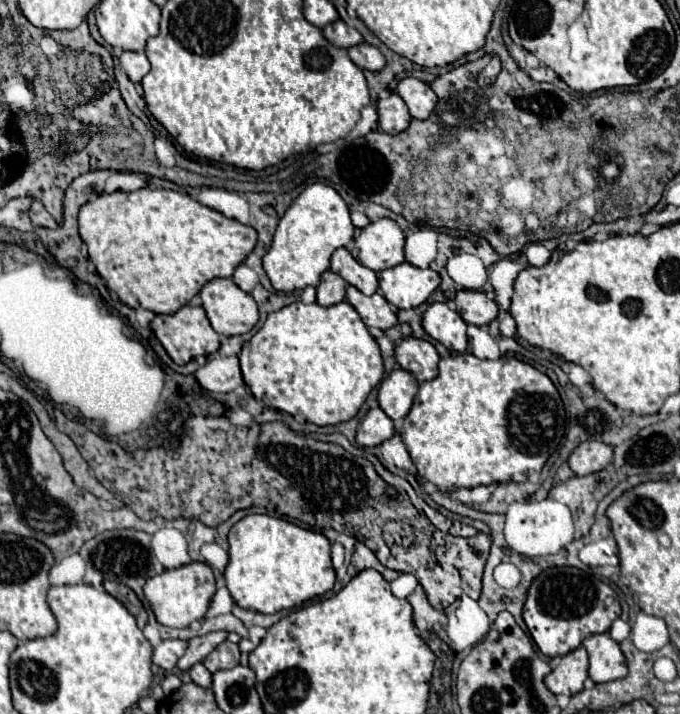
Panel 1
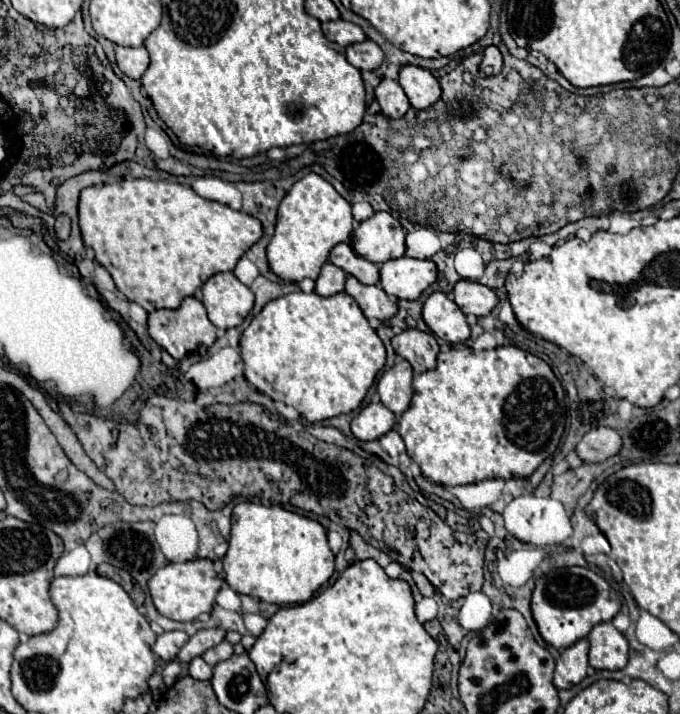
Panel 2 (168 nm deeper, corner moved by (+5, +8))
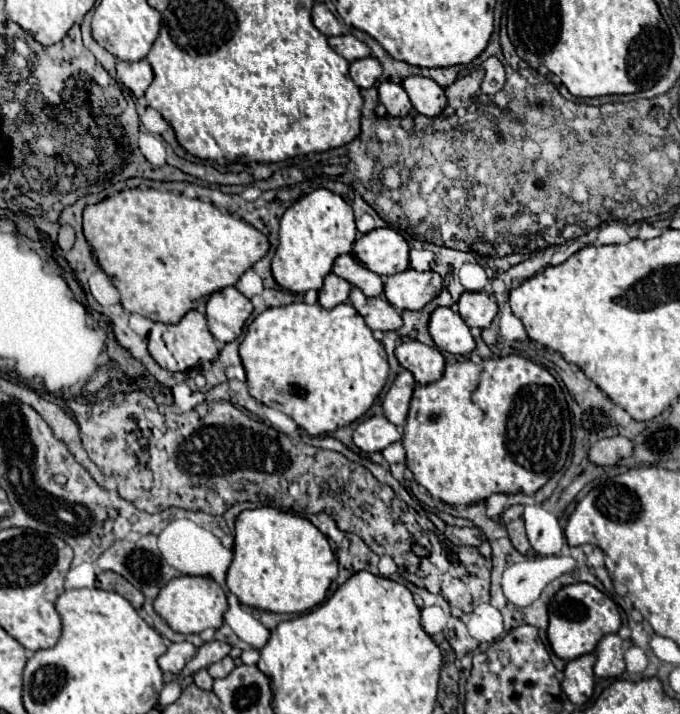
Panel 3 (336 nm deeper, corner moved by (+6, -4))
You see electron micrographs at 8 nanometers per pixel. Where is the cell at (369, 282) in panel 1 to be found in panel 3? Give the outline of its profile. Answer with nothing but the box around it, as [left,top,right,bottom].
[333,254,383,296]

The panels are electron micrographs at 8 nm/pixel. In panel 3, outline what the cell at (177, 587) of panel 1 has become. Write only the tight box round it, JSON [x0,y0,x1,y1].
[153,576,227,634]

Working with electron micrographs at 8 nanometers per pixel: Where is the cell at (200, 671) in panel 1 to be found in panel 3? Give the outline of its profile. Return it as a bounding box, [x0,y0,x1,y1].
[193,670,213,690]

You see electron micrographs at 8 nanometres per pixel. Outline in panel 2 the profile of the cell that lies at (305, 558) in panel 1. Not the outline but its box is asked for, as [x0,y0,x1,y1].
[224,502,334,604]

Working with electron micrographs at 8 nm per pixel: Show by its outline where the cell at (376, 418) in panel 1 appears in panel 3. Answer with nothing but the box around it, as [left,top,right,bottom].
[353,416,401,452]

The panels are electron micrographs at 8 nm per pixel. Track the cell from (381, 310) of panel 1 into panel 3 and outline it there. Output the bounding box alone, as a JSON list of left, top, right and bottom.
[349,288,403,332]

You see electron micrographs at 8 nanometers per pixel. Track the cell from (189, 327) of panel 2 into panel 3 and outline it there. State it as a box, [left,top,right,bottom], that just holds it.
[149,310,219,372]

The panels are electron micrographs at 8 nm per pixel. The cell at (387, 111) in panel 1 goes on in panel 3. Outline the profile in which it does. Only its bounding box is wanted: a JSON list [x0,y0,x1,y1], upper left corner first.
[379,82,413,118]

